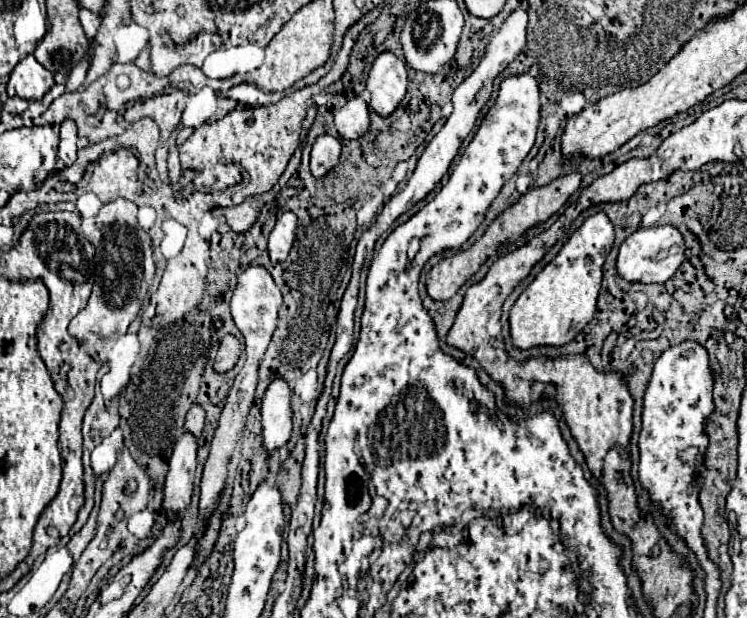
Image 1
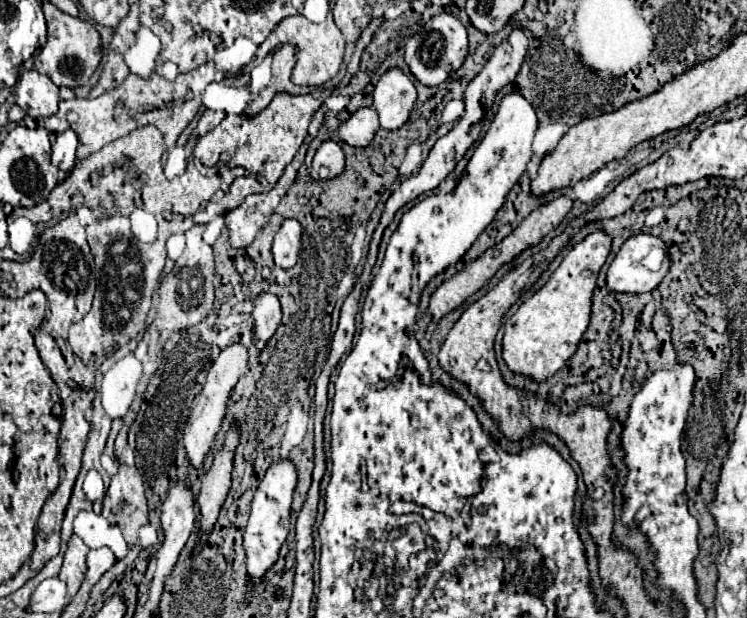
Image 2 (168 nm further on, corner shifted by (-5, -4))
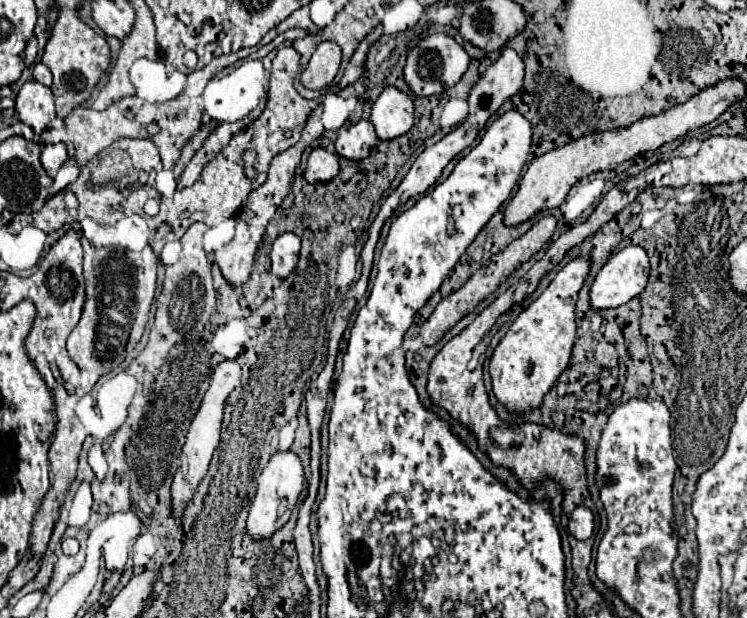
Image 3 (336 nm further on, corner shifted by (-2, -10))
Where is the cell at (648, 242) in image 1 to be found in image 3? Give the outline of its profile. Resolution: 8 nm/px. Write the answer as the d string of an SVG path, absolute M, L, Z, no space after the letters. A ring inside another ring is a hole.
M630 245L622 251L618 251L616 255L612 255L606 265L598 271L592 287L590 287L590 305L596 311L604 311L604 309L612 309L612 307L620 307L624 303L628 303L630 299L634 299L636 295L640 295L648 283L648 253L638 247L638 245Z

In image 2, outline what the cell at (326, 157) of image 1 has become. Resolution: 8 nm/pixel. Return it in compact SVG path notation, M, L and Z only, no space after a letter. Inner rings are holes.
M327 139L321 143L321 147L317 149L315 157L313 157L313 165L311 165L311 177L317 181L323 179L333 179L337 177L341 171L345 169L345 155L343 149Z

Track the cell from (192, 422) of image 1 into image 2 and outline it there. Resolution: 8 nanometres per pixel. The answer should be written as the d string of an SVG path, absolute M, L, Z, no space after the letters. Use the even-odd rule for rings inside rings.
M229 345L227 349L223 349L219 353L215 363L211 365L209 375L207 375L207 385L203 385L201 393L195 397L187 425L185 425L185 437L183 439L185 439L185 449L187 449L187 455L189 455L189 461L193 467L203 465L203 459L209 453L217 431L221 429L221 421L225 415L225 405L227 405L229 393L245 371L247 371L247 349L243 345Z

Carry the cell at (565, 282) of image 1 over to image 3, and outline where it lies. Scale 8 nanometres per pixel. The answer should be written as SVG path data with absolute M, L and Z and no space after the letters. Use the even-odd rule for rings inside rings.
M584 257L568 261L566 267L556 273L546 291L532 305L528 305L526 311L520 313L520 317L510 325L508 333L494 349L490 359L492 391L510 413L526 413L538 409L544 395L568 367L570 351L576 339L574 307L588 269L590 261Z

